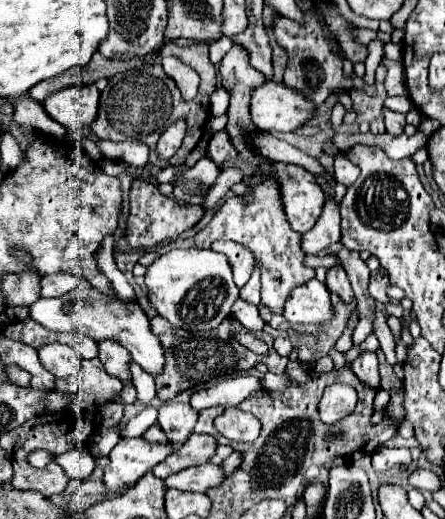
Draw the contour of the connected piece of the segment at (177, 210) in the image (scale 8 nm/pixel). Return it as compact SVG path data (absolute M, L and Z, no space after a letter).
M135 178L133 186L131 186L131 216L127 220L125 240L129 242L131 248L153 248L159 242L177 238L185 230L193 228L201 218L203 218L201 206L177 204L175 200L163 196L153 182L143 180L143 178Z

